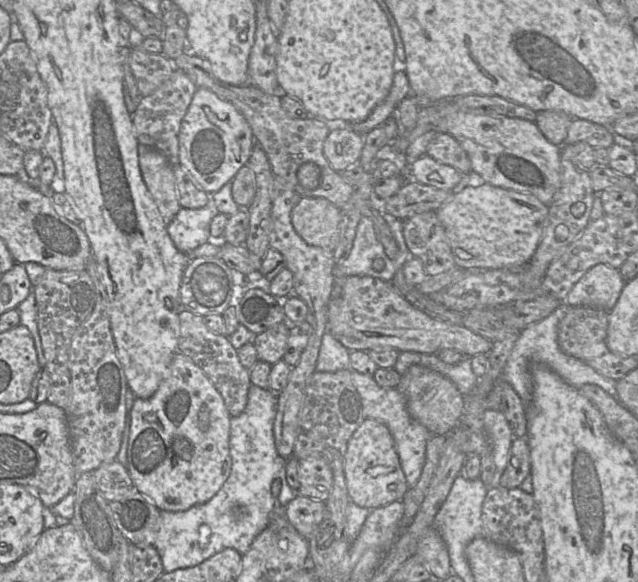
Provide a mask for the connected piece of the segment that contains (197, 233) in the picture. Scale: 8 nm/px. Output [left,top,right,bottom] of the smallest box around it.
[166,194,218,254]

